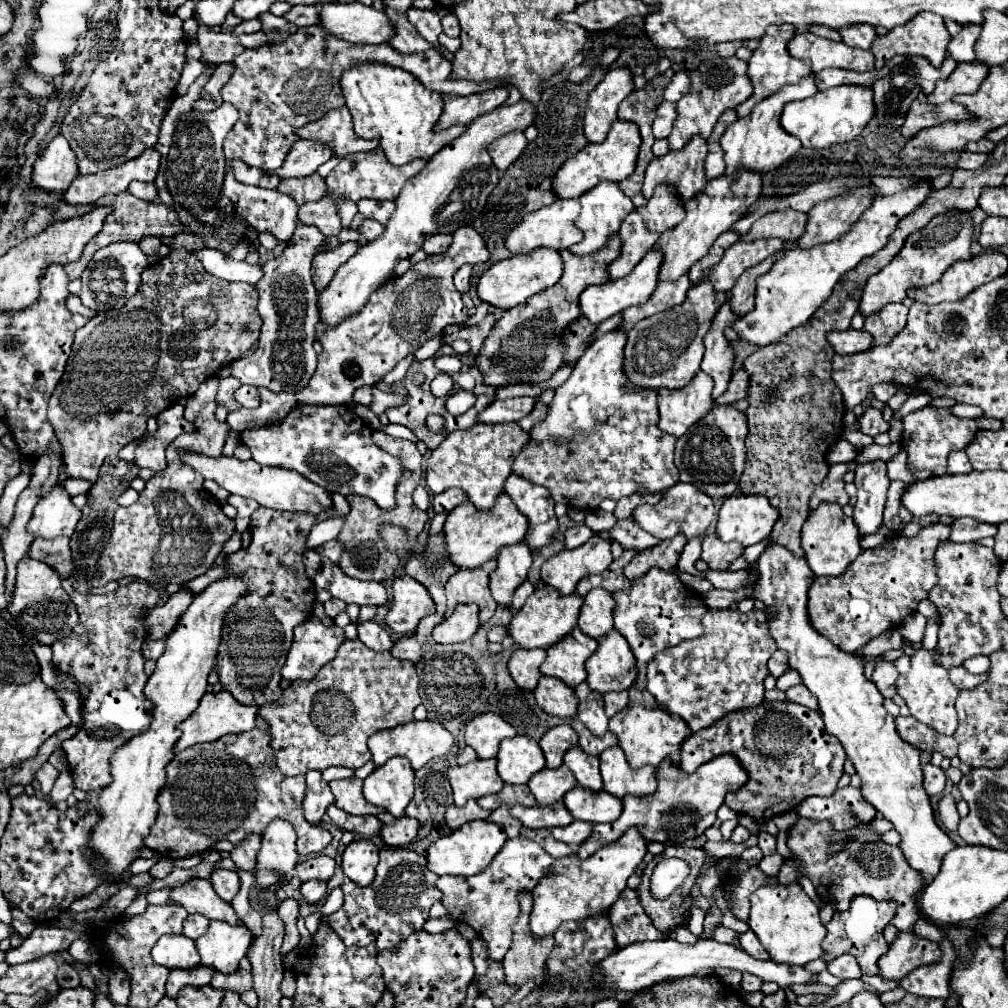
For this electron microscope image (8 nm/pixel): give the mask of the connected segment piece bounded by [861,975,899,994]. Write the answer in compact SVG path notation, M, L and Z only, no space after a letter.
M862 975L861 980L865 983L869 983L873 986L880 994L886 991L890 991L899 986L898 982L886 980L879 975Z

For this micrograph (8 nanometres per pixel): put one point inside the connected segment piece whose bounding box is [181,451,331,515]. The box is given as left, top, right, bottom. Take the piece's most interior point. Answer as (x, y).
(272, 487)

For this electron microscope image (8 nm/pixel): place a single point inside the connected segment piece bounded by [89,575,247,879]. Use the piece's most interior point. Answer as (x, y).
(128, 808)

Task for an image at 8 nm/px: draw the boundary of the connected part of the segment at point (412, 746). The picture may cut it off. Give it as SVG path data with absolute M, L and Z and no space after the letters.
M411 721L411 723L403 723L399 727L393 727L393 729L383 729L379 733L375 733L371 739L369 739L369 751L373 755L373 763L379 767L383 765L387 759L399 755L399 757L407 757L411 761L411 767L413 769L419 769L423 767L425 763L429 763L431 759L435 757L441 757L441 755L447 755L449 749L453 747L453 735L441 727L439 723L435 721Z

